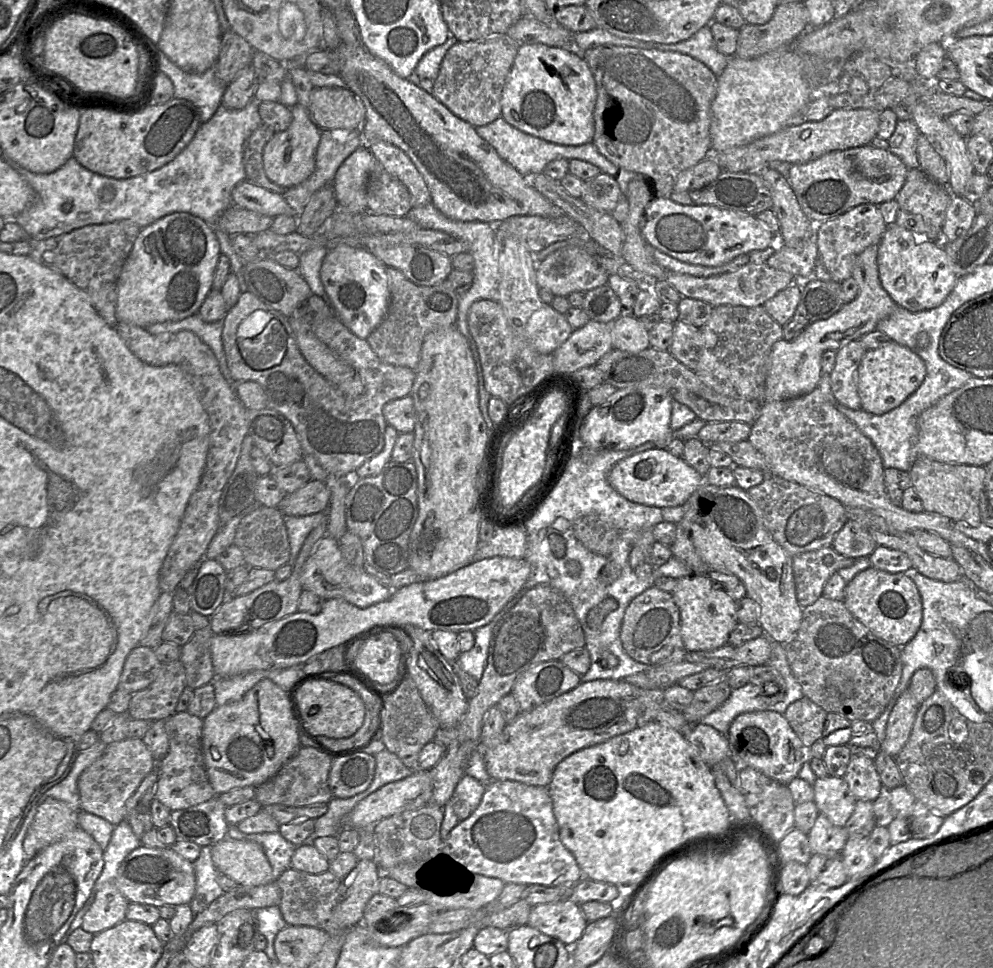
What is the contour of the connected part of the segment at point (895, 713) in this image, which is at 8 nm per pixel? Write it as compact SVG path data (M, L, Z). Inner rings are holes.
M907 688L898 698L888 718L886 734L881 742L880 750L896 757L908 741L919 703Z

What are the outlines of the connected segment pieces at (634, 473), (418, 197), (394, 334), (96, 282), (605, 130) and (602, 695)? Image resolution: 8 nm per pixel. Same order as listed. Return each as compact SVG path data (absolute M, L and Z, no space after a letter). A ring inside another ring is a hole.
M654 448L617 462L608 474L609 484L631 502L659 508L684 505L705 477L665 450Z
M370 141L367 147L383 168L406 186L412 208L432 202L424 178L403 150L384 141Z
M387 267L386 273L390 291L388 311L366 340L381 361L415 370L425 336L435 330L456 326L458 297L448 279L434 286L419 286L396 268Z
M130 220L87 225L44 240L29 239L31 250L28 256L35 262L66 277L86 295L96 312L108 325L116 326L118 323L116 317L117 280L141 229Z
M604 44L592 46L581 53L587 62L596 83L597 100L594 109L595 132L592 143L608 160L629 171L637 172L645 177L660 181L675 182L686 169L706 159L711 151L711 104L717 92L717 76L703 63L689 55L679 52L662 51L658 49L642 49L628 46Z
M597 679L581 682L574 689L507 723L499 744L482 750L492 780L517 781L549 787L556 766L576 751L603 743L655 722L664 689L642 689L624 680Z

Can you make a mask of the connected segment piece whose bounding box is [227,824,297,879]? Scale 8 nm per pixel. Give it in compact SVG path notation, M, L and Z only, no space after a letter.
M228 824L227 836L238 840L254 841L261 845L276 879L291 867L291 859L297 846L287 841L279 832L246 834L240 831L237 825Z

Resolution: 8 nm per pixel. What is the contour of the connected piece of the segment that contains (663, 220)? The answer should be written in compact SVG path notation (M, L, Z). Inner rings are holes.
M670 197L652 200L641 219L641 233L647 243L685 263L716 267L741 254L764 250L779 240L756 216L714 205L683 205Z

